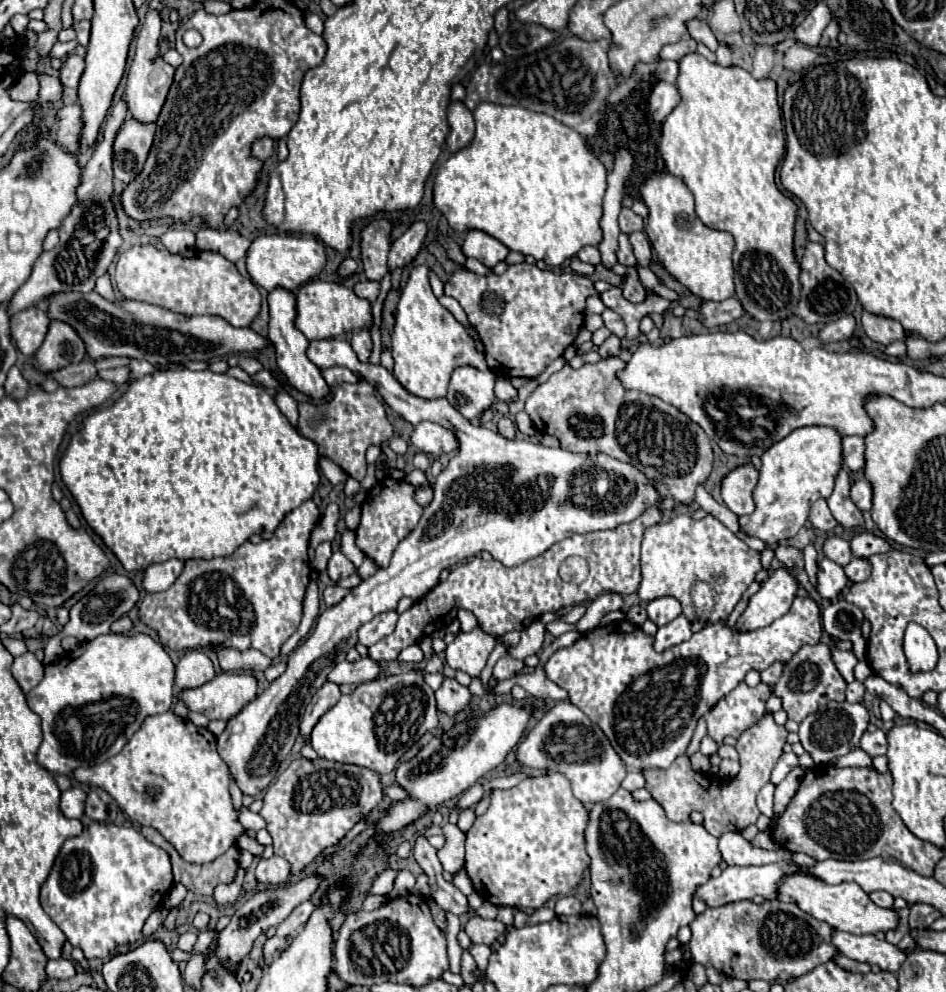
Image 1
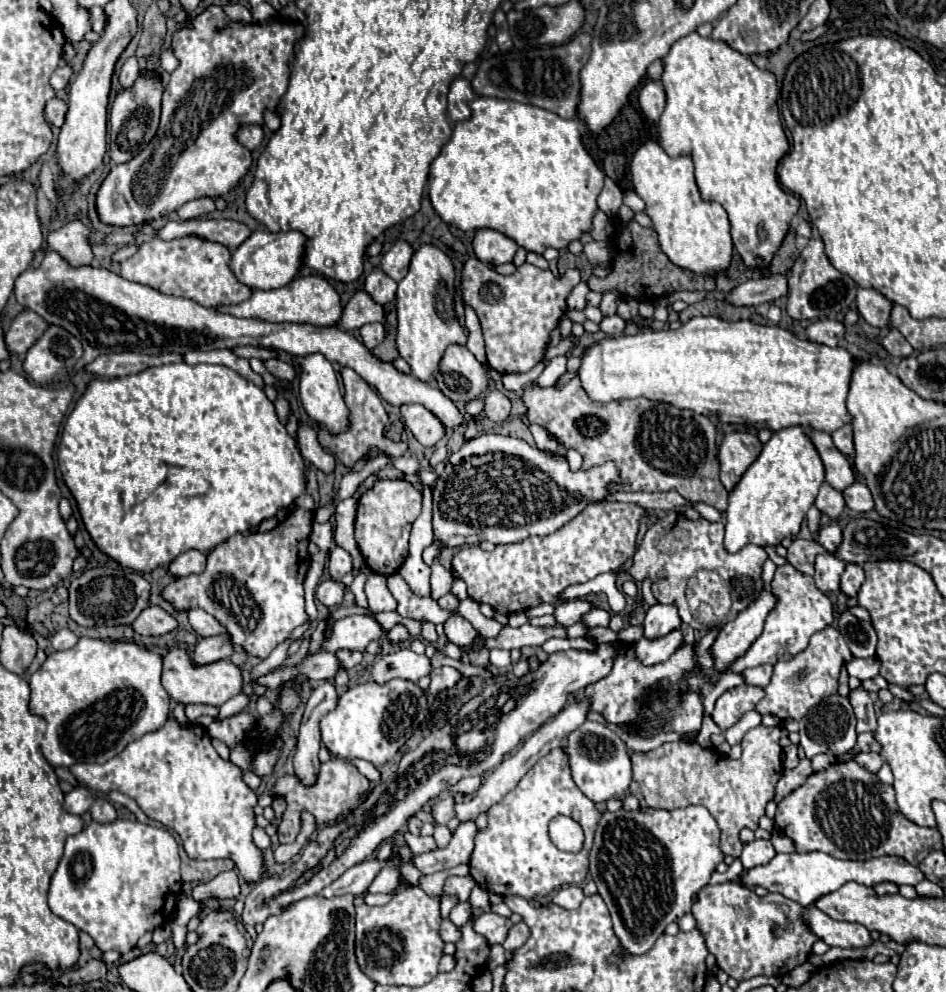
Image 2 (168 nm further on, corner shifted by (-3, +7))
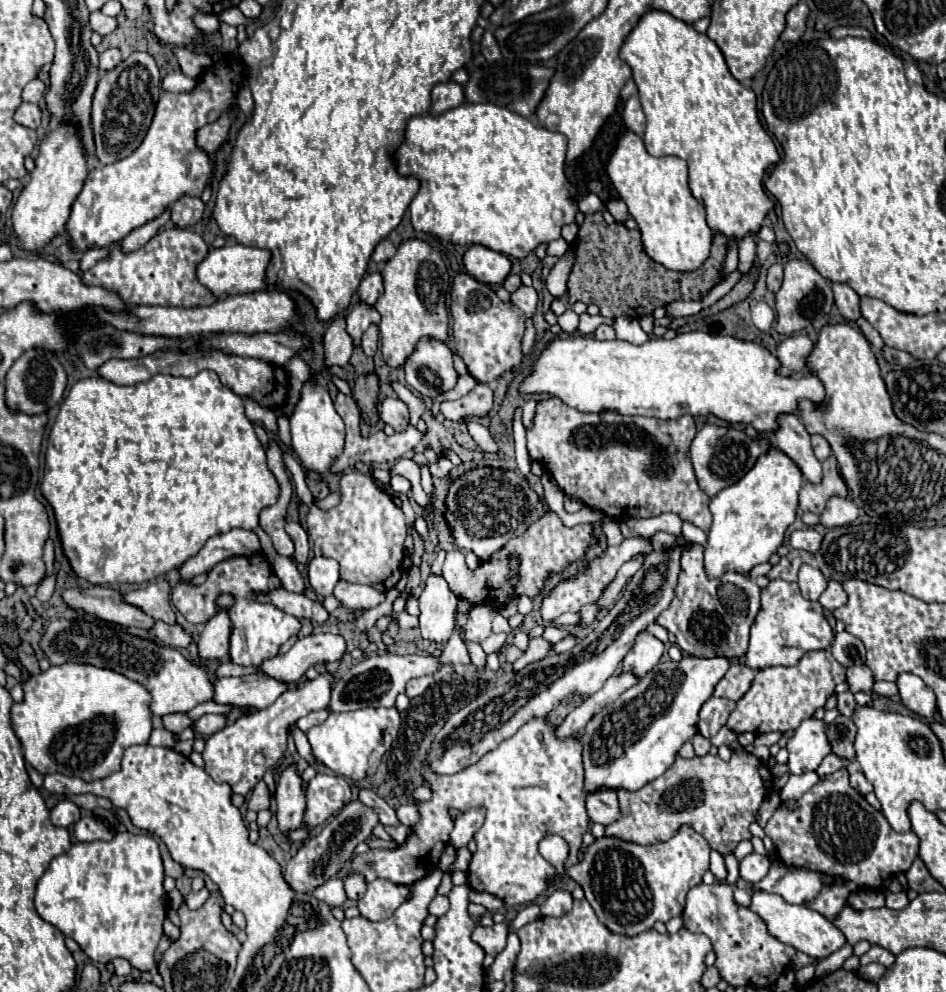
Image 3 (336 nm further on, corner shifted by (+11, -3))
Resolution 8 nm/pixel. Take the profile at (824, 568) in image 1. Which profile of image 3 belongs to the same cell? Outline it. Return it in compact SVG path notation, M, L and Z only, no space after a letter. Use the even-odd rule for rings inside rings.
M804 564L798 570L798 586L802 590L802 596L808 600L818 600L820 594L826 590L828 580L824 578L824 574L820 574L820 570Z

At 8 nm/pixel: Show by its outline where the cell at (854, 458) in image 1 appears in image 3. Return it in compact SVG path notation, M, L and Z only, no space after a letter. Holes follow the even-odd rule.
M816 434L812 436L812 448L814 448L814 454L816 454L818 460L824 460L824 458L828 458L832 454L830 444L822 436L816 436Z

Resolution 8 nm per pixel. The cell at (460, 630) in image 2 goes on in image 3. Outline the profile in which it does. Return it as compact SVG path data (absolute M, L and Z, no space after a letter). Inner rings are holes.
M430 574L422 590L420 602L420 632L422 638L432 642L444 642L452 636L454 616L456 616L456 594L448 590L444 576Z

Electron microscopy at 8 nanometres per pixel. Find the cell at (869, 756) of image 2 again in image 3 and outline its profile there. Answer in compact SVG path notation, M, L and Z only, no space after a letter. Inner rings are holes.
M854 770L852 774L850 774L850 786L854 788L854 790L858 790L862 796L866 796L868 792L872 792L872 784L864 778L864 774L862 772L858 772L858 770Z

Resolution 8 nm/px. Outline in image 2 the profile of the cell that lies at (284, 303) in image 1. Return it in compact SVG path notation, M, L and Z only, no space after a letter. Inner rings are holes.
M322 354L294 356L292 362L300 370L300 374L298 374L300 400L302 400L304 410L308 412L308 416L316 424L322 424L332 434L338 434L338 432L346 430L346 426L348 426L348 408L346 408L346 404L342 400L342 394L340 394L340 388L338 388L338 380L336 380L336 372L334 372L332 364Z

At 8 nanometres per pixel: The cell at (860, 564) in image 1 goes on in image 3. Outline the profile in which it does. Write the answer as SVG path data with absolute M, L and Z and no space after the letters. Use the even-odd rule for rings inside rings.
M830 580L830 582L828 582L828 588L822 592L822 596L820 596L818 602L820 602L824 608L828 608L828 610L836 610L836 608L840 608L846 600L848 600L848 596L846 596L842 584Z

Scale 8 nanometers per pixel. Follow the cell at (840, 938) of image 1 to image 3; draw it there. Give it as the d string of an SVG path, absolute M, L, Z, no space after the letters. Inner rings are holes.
M750 890L750 894L752 894L752 902L748 908L764 920L768 934L772 934L776 940L790 944L796 950L800 950L816 960L830 956L832 952L836 952L838 948L842 948L846 944L844 934L822 914L818 914L806 906L786 904L778 894L770 894L770 892L762 892L762 890Z

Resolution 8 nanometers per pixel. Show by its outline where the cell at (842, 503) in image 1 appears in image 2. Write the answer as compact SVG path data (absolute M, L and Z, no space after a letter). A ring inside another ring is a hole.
M810 430L808 436L812 438L824 468L826 468L826 482L836 488L836 490L844 490L854 482L854 472L852 466L848 462L848 458L838 452L838 448L834 448L834 442L830 438L828 432L818 432L818 430Z

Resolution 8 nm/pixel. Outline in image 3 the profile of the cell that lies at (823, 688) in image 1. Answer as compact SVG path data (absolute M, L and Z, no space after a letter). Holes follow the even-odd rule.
M830 650L808 652L796 666L770 666L764 670L756 670L750 690L736 702L736 708L730 714L726 726L736 734L794 730L802 720L810 718L818 708L822 708L834 694L836 684L844 680L846 668L834 660Z

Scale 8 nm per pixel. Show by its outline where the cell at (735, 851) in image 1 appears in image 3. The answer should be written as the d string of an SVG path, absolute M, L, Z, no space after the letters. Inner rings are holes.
M752 852L740 862L740 876L748 884L756 884L768 874L768 868L770 868L770 860L766 856L762 856L762 854Z

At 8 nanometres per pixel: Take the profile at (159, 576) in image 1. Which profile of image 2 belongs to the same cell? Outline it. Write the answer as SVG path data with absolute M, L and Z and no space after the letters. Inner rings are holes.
M186 550L168 564L168 574L178 578L188 574L198 574L204 570L204 566L206 566L206 554L198 550Z

